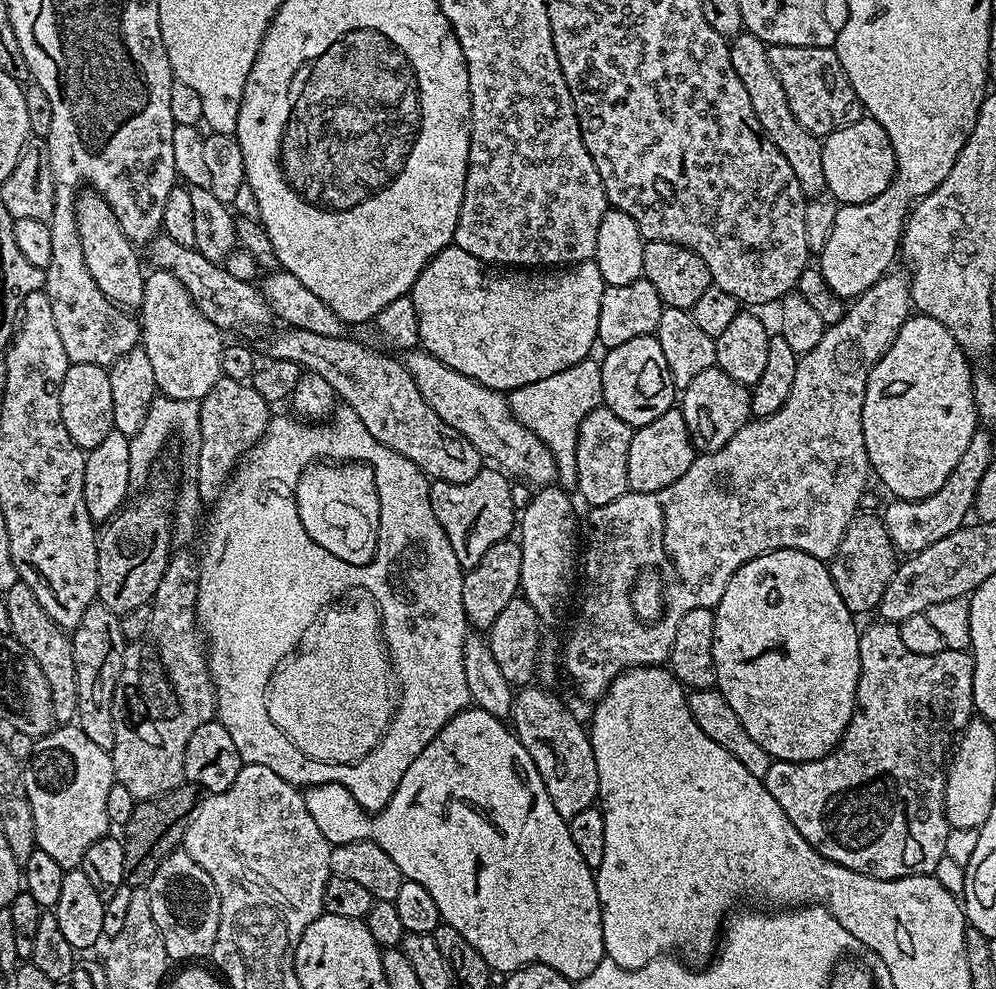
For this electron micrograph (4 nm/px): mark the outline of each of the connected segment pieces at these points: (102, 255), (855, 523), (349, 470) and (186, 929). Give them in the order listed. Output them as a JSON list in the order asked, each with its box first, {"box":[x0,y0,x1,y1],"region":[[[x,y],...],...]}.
[{"box":[76,190,145,310],"region":[[[84,190],[76,197],[76,229],[78,230],[78,242],[82,242],[83,261],[94,278],[94,286],[102,290],[102,294],[117,308],[125,310],[138,310],[142,306],[142,294],[144,293],[145,269],[140,269],[140,256],[136,253],[137,245],[129,240],[114,210],[106,202],[102,194],[93,190]]]},{"box":[830,511,898,614],"region":[[[857,511],[850,526],[846,526],[846,534],[842,534],[842,542],[838,542],[838,550],[830,561],[834,590],[838,590],[842,602],[846,602],[854,614],[868,612],[871,608],[872,611],[879,609],[886,582],[890,582],[897,563],[898,553],[890,542],[883,519],[876,512]]]},{"box":[295,460,381,565],"region":[[[353,460],[338,466],[316,462],[304,469],[295,488],[295,504],[299,521],[311,540],[327,553],[350,565],[372,563],[377,552],[378,522],[381,508],[375,476],[367,464]]]},{"box":[146,850,220,962],"region":[[[177,850],[154,870],[146,887],[150,894],[150,914],[154,914],[169,961],[200,962],[203,956],[204,959],[211,957],[220,921],[220,899],[214,878],[210,878],[188,852]]]}]

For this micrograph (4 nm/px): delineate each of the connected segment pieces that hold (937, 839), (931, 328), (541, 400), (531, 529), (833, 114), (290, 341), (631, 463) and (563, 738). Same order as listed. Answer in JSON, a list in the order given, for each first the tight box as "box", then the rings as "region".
[{"box":[763,622,974,880],"region":[[[875,622],[860,633],[860,677],[856,691],[856,708],[852,712],[850,722],[846,726],[844,736],[836,743],[836,749],[827,752],[817,760],[806,762],[790,762],[789,760],[773,760],[770,770],[766,770],[763,780],[766,790],[770,790],[774,802],[786,810],[786,818],[794,822],[798,834],[818,850],[825,860],[838,862],[838,866],[846,866],[846,870],[854,870],[858,874],[866,874],[870,878],[883,880],[897,880],[907,876],[926,876],[935,873],[944,851],[948,848],[948,832],[950,825],[944,813],[944,778],[946,775],[946,761],[950,756],[950,745],[953,743],[954,734],[963,732],[968,721],[973,719],[972,707],[972,671],[974,662],[971,651],[954,650],[945,648],[944,651],[931,656],[930,654],[914,654],[906,650],[906,645],[900,637],[900,625],[887,622]]]},{"box":[862,314,978,500],"region":[[[913,314],[902,326],[902,330],[898,330],[898,338],[894,338],[894,342],[886,350],[886,354],[882,354],[882,358],[870,370],[868,381],[866,382],[866,402],[862,406],[862,434],[866,438],[866,450],[868,451],[868,463],[871,471],[889,488],[891,494],[897,500],[921,500],[930,494],[934,494],[934,490],[942,490],[942,482],[946,482],[946,478],[950,478],[950,470],[954,470],[954,466],[958,466],[958,458],[962,458],[966,446],[970,446],[970,438],[974,438],[974,434],[978,431],[978,421],[976,418],[976,407],[974,406],[974,385],[972,385],[972,368],[969,357],[966,355],[960,343],[954,338],[954,334],[950,334],[950,330],[946,330],[946,326],[942,326],[942,322],[938,322],[929,316]]]},{"box":[507,358,604,489],"region":[[[589,358],[570,366],[570,370],[558,370],[558,374],[550,374],[550,378],[542,378],[542,382],[530,382],[530,386],[522,386],[507,393],[508,405],[513,414],[522,422],[522,426],[530,429],[541,442],[548,445],[550,454],[556,463],[556,474],[559,483],[565,489],[576,487],[576,447],[578,446],[578,426],[582,426],[582,418],[590,414],[590,410],[601,407],[604,403],[602,394],[602,370],[600,360]]]},{"box":[518,486,578,618],"region":[[[560,486],[541,487],[533,491],[530,506],[523,508],[518,516],[518,539],[522,546],[520,592],[542,618],[567,598],[572,579],[578,576],[576,508],[567,495],[571,496]]]},{"box":[768,44,865,138],"region":[[[774,44],[768,49],[768,57],[778,74],[778,82],[782,82],[782,90],[786,90],[786,102],[790,102],[794,118],[798,118],[810,134],[823,138],[842,126],[865,119],[862,102],[858,94],[854,94],[854,86],[850,86],[842,70],[842,62],[838,62],[835,47]]]},{"box":[264,327,482,482],"region":[[[281,327],[281,332],[273,331],[267,337],[264,344],[265,357],[268,360],[285,360],[300,365],[301,369],[318,374],[318,378],[326,378],[330,386],[336,391],[337,397],[349,408],[362,418],[362,426],[382,442],[390,450],[402,454],[414,466],[418,466],[425,476],[432,480],[442,482],[470,482],[474,474],[478,474],[482,467],[480,451],[454,426],[446,426],[438,414],[430,406],[426,406],[426,398],[418,394],[418,386],[414,386],[414,378],[410,378],[407,363],[394,360],[384,352],[376,348],[367,348],[356,340],[348,340],[347,335],[338,338],[326,338],[326,334],[313,334],[311,330],[298,330],[297,328]]]},{"box":[626,407,698,492],"region":[[[672,407],[662,414],[662,418],[654,418],[654,422],[646,422],[646,426],[635,429],[630,442],[630,458],[626,462],[626,478],[628,486],[634,492],[653,492],[670,486],[670,482],[678,482],[686,470],[690,470],[698,453],[692,446],[692,439],[686,430],[686,418],[679,407]]]},{"box":[510,687,600,821],"region":[[[521,687],[513,695],[510,727],[522,746],[526,746],[530,758],[534,758],[538,774],[542,774],[542,782],[546,782],[550,802],[554,802],[554,810],[570,821],[574,814],[582,814],[582,810],[593,807],[600,795],[592,737],[589,729],[580,725],[579,718],[558,697],[536,687]]]}]

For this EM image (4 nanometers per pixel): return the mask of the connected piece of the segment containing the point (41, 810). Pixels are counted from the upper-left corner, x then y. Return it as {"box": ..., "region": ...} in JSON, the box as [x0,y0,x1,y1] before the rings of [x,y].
{"box":[24,726,115,870],"region":[[[56,726],[51,732],[39,737],[32,759],[27,761],[24,768],[26,794],[30,798],[30,810],[34,814],[36,847],[46,850],[46,854],[50,854],[50,858],[54,858],[54,862],[66,870],[81,867],[86,850],[90,850],[98,838],[109,835],[106,797],[110,794],[110,786],[115,778],[111,752],[102,750],[102,746],[86,738],[79,726]]]}

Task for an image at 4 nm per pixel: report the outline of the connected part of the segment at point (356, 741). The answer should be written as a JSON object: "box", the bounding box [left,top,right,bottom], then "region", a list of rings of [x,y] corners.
{"box":[266,598,398,764],"region":[[[352,598],[329,603],[306,634],[302,634],[296,651],[285,656],[268,679],[266,706],[270,722],[274,722],[274,726],[278,726],[302,754],[327,764],[355,764],[370,754],[384,737],[398,703],[398,681],[392,670],[388,645],[384,643],[380,609],[371,598],[348,599]]]}

